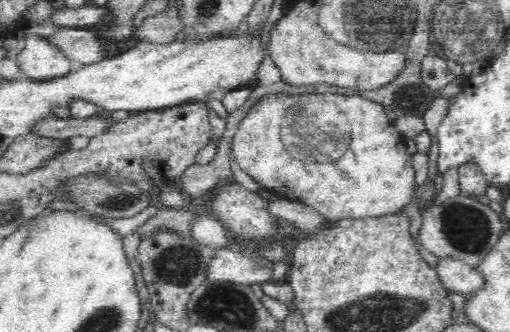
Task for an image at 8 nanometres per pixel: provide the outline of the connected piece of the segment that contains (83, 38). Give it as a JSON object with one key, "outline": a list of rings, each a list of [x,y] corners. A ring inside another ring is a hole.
{"outline":[[[61,28],[52,36],[45,37],[49,43],[58,47],[71,64],[70,73],[79,71],[85,65],[97,63],[103,57],[103,44],[87,28]]]}

